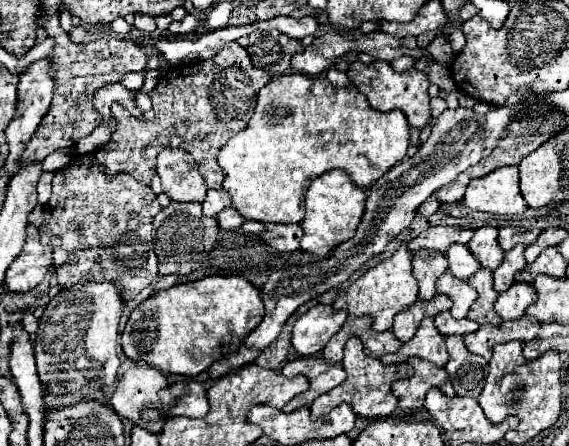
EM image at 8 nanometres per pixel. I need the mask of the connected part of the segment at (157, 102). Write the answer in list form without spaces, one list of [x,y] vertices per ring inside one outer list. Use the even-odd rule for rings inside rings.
[[[237,42],[225,44],[219,54],[209,60],[173,66],[149,92],[155,110],[153,120],[147,122],[133,118],[127,108],[117,102],[111,106],[117,128],[109,142],[95,152],[95,158],[105,166],[107,174],[129,172],[139,182],[151,184],[151,172],[155,170],[155,158],[159,150],[165,146],[183,148],[201,164],[199,172],[207,186],[221,188],[223,174],[221,166],[217,164],[217,154],[229,138],[247,128],[255,112],[257,94],[263,86],[269,84],[269,80],[271,78],[267,72],[253,68],[247,50]]]

